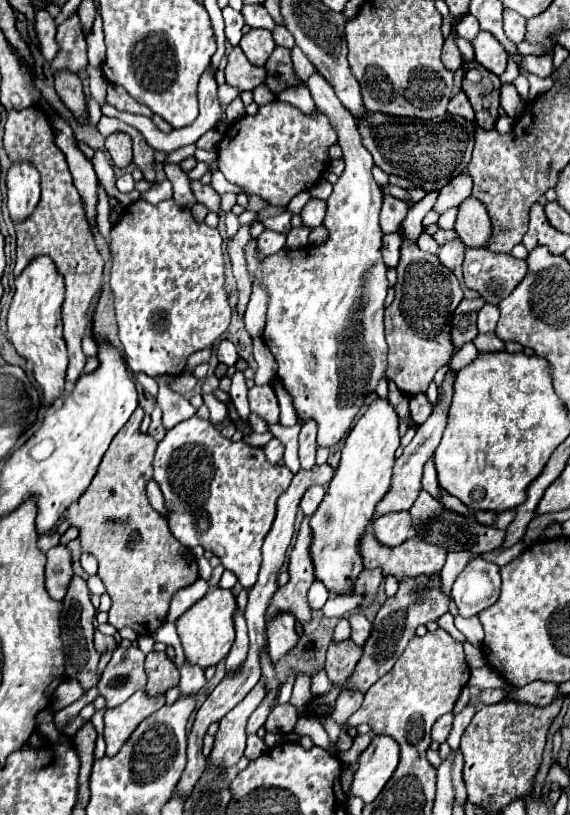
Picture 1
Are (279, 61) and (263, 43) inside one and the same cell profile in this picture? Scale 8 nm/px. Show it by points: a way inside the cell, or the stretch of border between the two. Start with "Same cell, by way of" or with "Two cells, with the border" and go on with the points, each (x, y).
Two cells, with the border (264, 67), (266, 65), (266, 62), (268, 61), (268, 58), (270, 58), (272, 52), (274, 52), (277, 46)

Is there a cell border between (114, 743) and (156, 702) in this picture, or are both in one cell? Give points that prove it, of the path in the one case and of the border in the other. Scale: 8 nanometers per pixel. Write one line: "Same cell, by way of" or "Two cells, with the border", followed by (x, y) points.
Same cell, by way of (114, 741)

